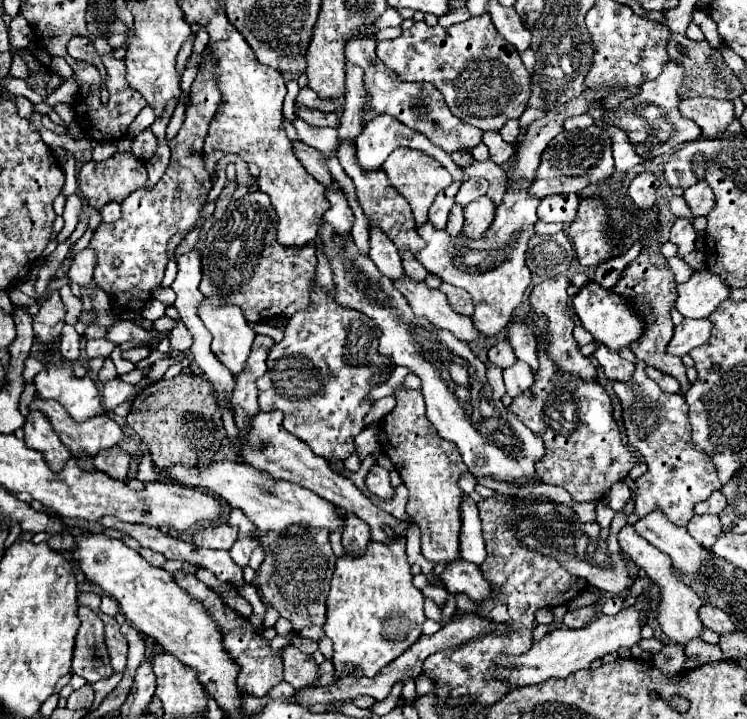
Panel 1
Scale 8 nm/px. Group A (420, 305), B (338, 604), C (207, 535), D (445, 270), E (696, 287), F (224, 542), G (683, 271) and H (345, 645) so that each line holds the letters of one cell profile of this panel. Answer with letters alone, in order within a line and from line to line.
A
B H
C F
D
E
G

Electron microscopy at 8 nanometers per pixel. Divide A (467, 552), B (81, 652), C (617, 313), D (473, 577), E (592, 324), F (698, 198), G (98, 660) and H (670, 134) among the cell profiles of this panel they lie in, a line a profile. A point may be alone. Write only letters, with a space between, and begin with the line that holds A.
A
B G
C E
D
F
H

